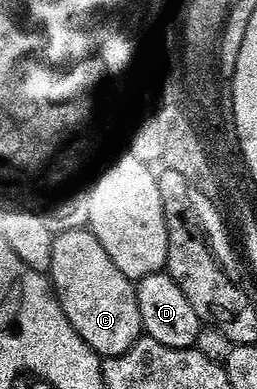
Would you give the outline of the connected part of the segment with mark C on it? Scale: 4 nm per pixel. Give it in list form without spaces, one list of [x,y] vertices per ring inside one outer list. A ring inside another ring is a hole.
[[[88,229],[72,230],[54,237],[51,264],[47,274],[67,320],[73,325],[77,335],[99,356],[117,358],[120,354],[126,354],[135,345],[138,338],[142,337],[136,285],[127,276],[123,276],[123,272],[119,272],[119,268],[115,268],[111,256],[107,256],[107,252],[103,248],[103,244],[99,244],[99,240]]]

